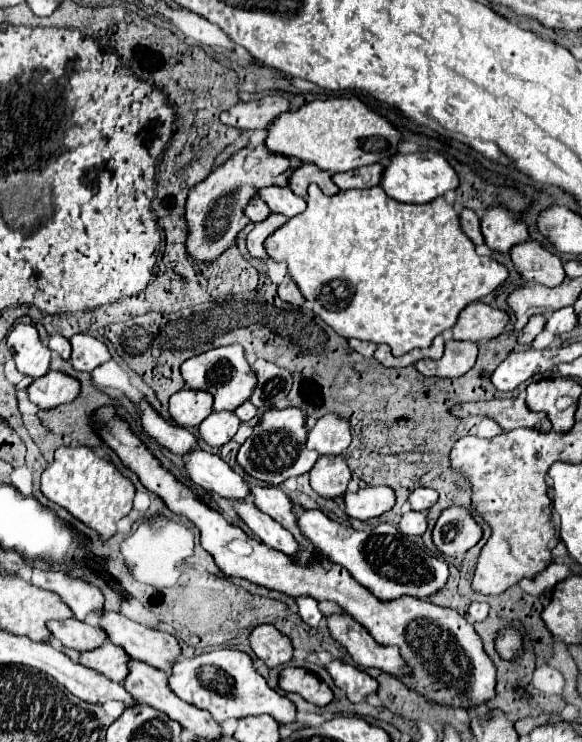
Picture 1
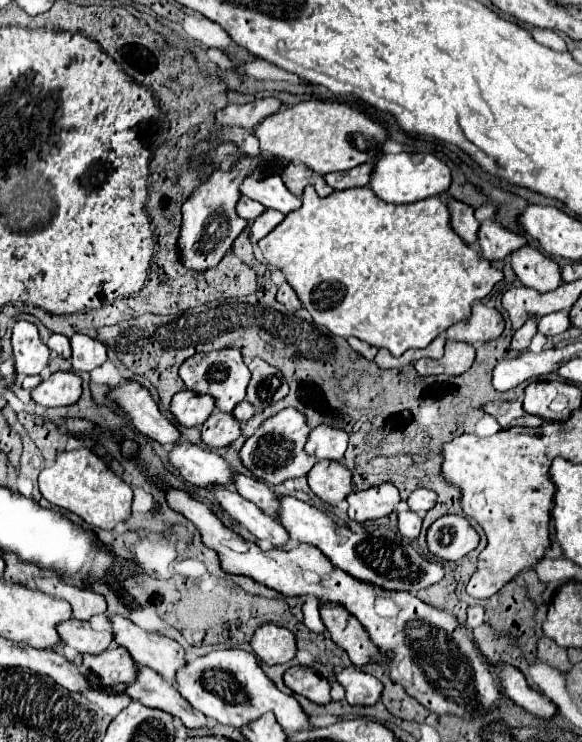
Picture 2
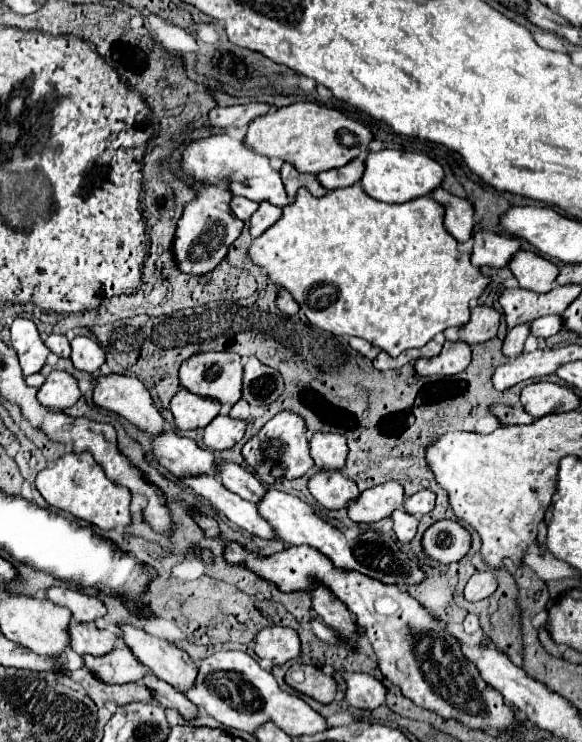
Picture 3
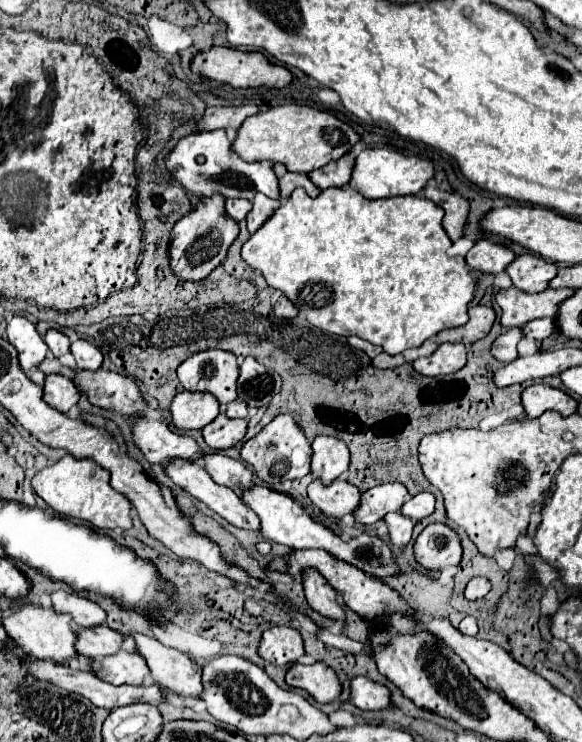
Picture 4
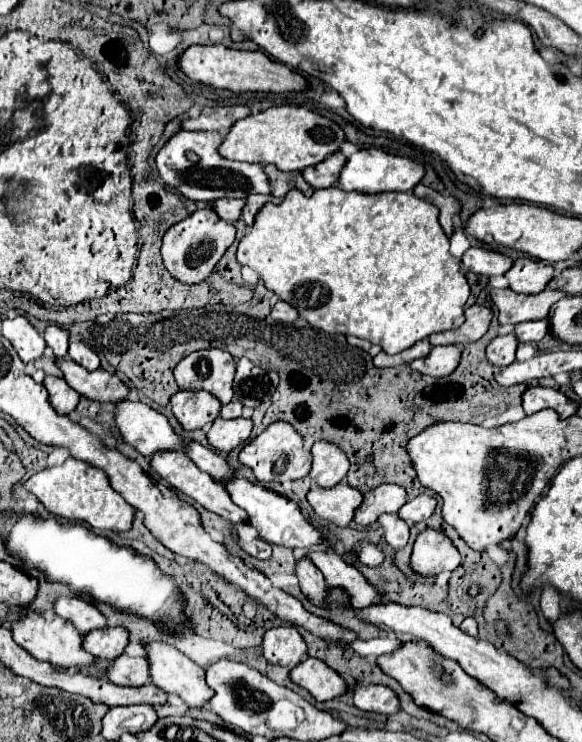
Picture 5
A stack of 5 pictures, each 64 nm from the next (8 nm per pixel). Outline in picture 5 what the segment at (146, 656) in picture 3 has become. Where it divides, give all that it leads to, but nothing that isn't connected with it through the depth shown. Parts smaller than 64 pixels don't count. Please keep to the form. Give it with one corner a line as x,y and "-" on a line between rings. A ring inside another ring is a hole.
146,642
144,648
150,660
150,678
158,688
178,694
194,708
202,708
212,698
214,692
204,680
204,670
180,650
164,642

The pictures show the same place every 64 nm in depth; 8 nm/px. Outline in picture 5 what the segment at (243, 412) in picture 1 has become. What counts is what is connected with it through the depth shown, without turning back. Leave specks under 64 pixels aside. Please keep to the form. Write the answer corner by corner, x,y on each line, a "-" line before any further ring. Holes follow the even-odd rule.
238,400
228,402
226,406
222,406
220,416
222,418
238,418
238,416
242,416
242,402
238,402

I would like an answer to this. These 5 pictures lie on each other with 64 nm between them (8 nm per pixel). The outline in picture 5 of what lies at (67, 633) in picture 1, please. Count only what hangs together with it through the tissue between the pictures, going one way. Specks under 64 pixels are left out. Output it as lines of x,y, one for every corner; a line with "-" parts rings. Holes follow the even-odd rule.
110,626
102,630
92,630
82,638
82,648
90,652
94,658
104,658
104,660
114,660
116,656
120,656
126,644
128,644
128,630
110,628

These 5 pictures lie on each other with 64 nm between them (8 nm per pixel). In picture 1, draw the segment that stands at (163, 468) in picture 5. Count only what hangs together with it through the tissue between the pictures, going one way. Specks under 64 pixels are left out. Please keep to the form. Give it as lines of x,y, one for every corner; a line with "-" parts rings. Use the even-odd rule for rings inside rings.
234,502
238,516
248,524
248,528
270,548
280,550
292,558
298,558
300,546
294,542
294,536
282,528
274,518
260,512
252,502

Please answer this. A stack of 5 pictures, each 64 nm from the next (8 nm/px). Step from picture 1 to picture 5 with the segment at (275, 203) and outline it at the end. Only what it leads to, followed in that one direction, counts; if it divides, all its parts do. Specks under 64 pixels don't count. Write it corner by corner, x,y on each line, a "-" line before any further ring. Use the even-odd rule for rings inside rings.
178,132
156,156
160,178
174,186
184,198
196,202
212,202
218,198
248,198
250,194
270,194
270,180
266,178
262,164
236,162
218,154
222,136
218,132

